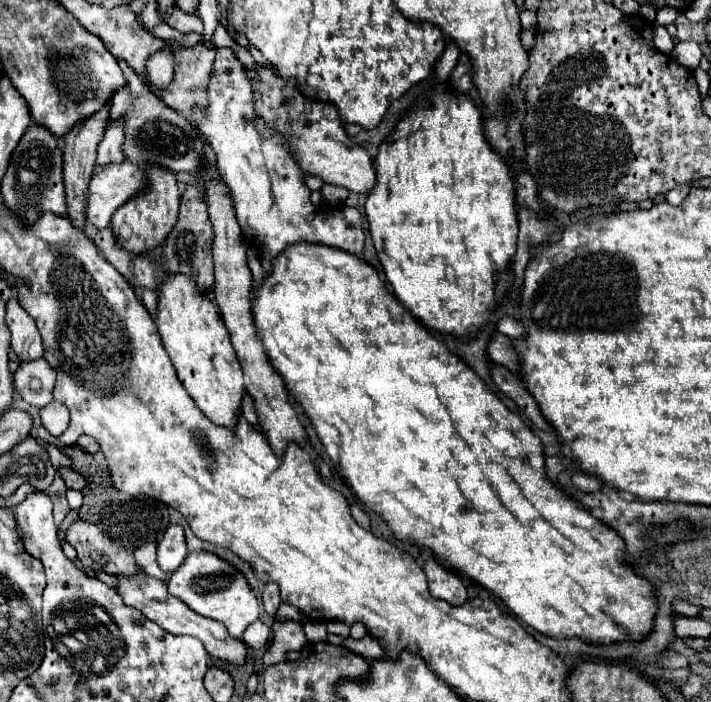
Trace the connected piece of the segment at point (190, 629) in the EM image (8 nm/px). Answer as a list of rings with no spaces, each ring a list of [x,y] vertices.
[[[139,573],[139,575],[131,575],[131,577],[117,577],[117,579],[119,579],[117,591],[123,597],[123,601],[129,607],[139,609],[149,621],[157,623],[161,629],[165,629],[165,631],[169,631],[173,635],[191,635],[191,637],[197,637],[205,645],[205,649],[207,649],[207,653],[211,657],[227,661],[231,665],[243,665],[247,661],[249,649],[247,649],[247,645],[241,639],[231,637],[219,621],[201,617],[195,611],[191,611],[185,603],[181,603],[177,597],[171,597],[167,593],[165,581],[155,579],[155,577],[147,575],[147,573]]]

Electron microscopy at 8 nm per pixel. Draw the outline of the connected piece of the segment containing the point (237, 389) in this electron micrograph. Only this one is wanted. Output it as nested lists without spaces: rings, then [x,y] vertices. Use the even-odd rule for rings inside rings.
[[[169,275],[165,283],[161,283],[159,311],[155,315],[155,323],[179,379],[197,407],[215,425],[235,429],[237,417],[241,415],[241,401],[247,391],[239,359],[229,339],[229,331],[217,307],[197,291],[197,285],[191,277]]]

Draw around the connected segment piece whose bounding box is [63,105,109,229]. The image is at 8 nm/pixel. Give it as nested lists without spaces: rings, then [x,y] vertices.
[[[105,105],[101,111],[97,111],[91,119],[77,123],[77,125],[65,135],[63,179],[65,179],[65,193],[67,193],[67,219],[69,219],[77,229],[83,229],[83,225],[85,225],[85,187],[89,187],[89,179],[91,179],[91,175],[93,175],[95,153],[97,153],[97,145],[101,143],[101,135],[105,133],[107,117],[109,117],[109,105]]]

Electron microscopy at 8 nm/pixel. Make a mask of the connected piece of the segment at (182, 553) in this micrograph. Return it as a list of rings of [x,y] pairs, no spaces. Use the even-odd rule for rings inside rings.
[[[169,525],[157,545],[157,561],[165,573],[173,573],[187,557],[187,545],[181,525]]]

